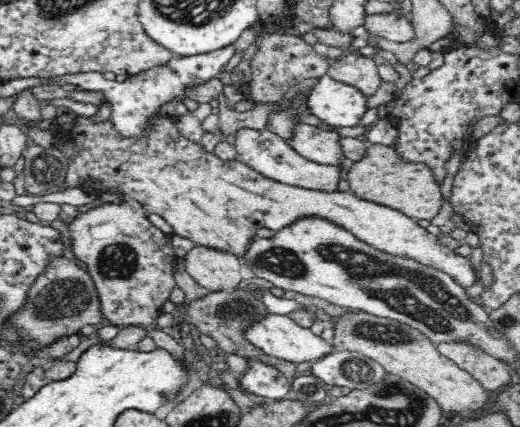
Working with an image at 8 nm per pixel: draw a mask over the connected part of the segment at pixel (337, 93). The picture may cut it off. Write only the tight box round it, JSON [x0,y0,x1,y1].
[306,74,366,127]

